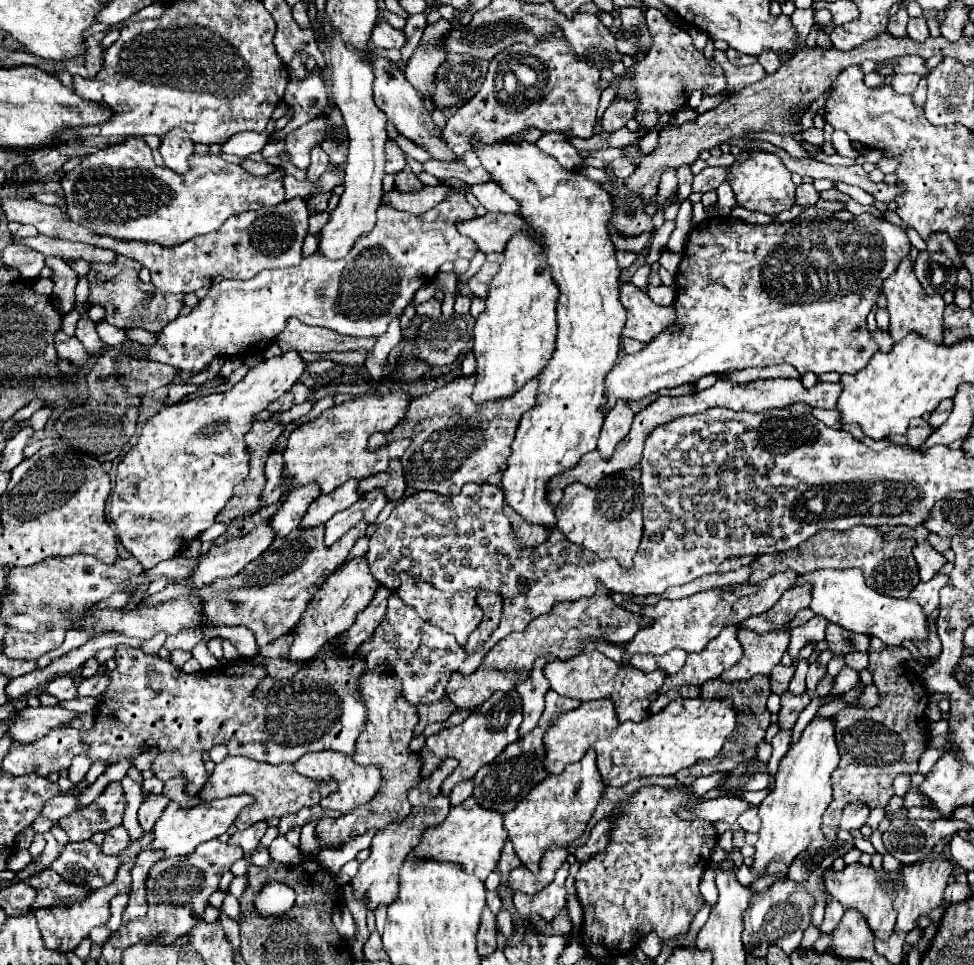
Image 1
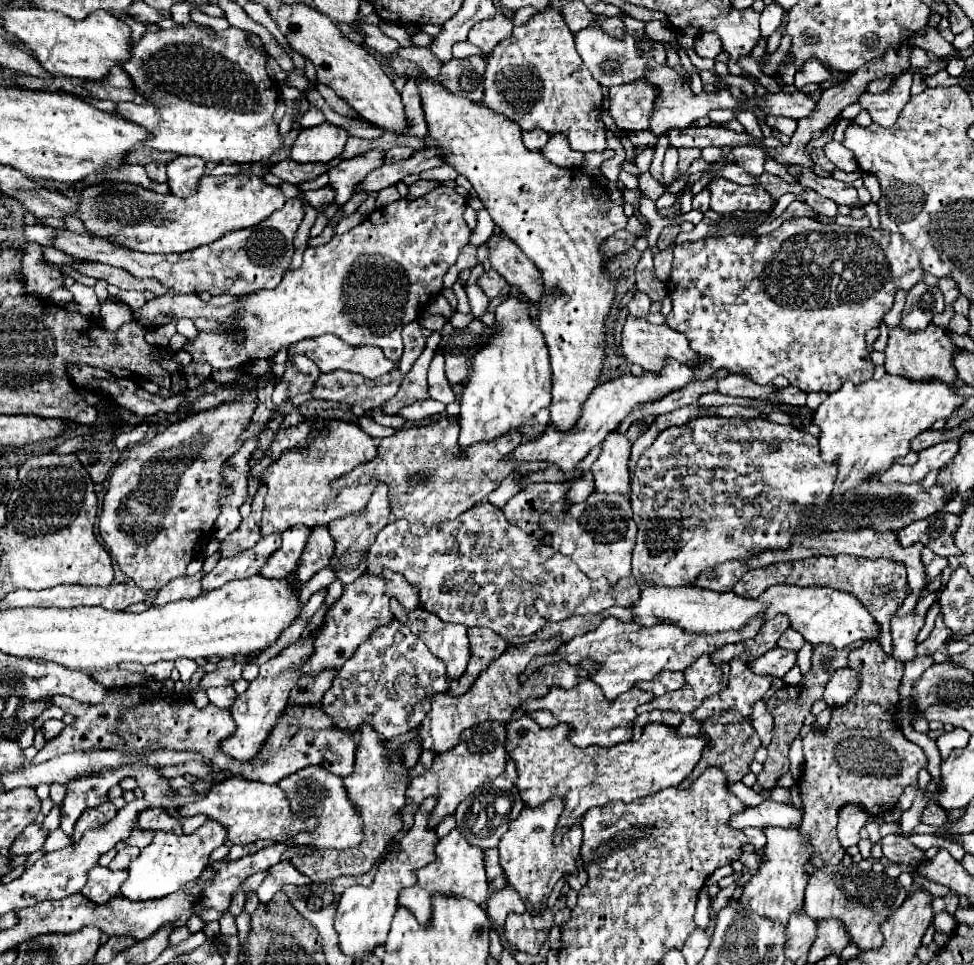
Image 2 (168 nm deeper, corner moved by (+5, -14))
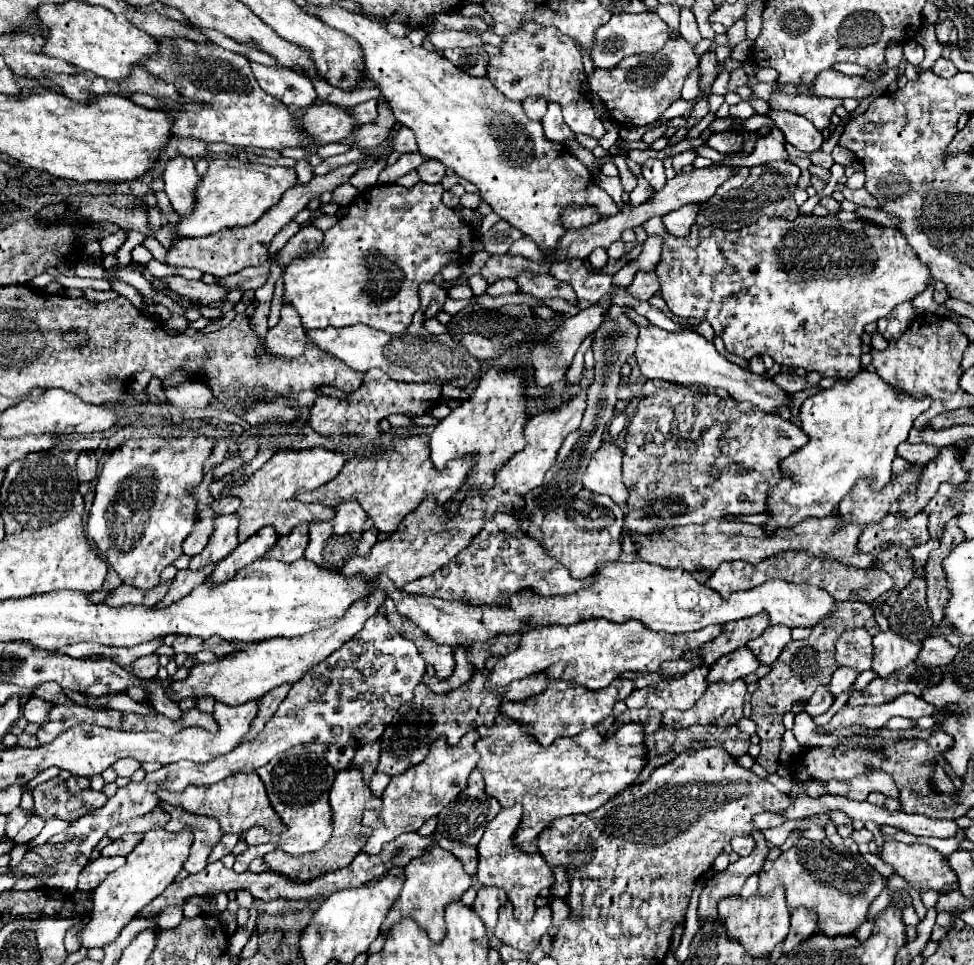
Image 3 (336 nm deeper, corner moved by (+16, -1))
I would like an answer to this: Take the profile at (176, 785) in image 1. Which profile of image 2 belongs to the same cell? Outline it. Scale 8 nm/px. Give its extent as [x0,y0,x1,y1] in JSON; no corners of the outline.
[139,807,181,833]

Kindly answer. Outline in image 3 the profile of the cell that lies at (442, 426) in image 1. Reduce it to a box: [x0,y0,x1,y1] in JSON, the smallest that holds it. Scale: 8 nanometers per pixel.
[296,436,434,534]

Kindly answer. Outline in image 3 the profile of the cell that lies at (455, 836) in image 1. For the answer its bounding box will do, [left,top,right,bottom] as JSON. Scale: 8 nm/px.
[380,844,472,942]

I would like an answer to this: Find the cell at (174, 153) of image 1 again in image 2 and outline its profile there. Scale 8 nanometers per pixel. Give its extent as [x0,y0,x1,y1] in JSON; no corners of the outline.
[167,155,205,197]

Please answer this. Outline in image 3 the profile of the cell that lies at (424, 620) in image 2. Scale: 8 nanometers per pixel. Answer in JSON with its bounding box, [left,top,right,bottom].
[402,620,454,680]

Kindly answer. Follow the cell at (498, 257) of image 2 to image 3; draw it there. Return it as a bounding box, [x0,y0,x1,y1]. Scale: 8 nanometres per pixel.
[516,270,578,306]

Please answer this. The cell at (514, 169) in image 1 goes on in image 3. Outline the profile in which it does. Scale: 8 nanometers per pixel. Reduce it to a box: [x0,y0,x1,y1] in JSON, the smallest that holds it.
[304,6,618,250]

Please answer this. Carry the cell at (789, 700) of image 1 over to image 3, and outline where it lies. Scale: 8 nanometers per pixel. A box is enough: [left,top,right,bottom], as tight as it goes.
[752,602,879,774]

